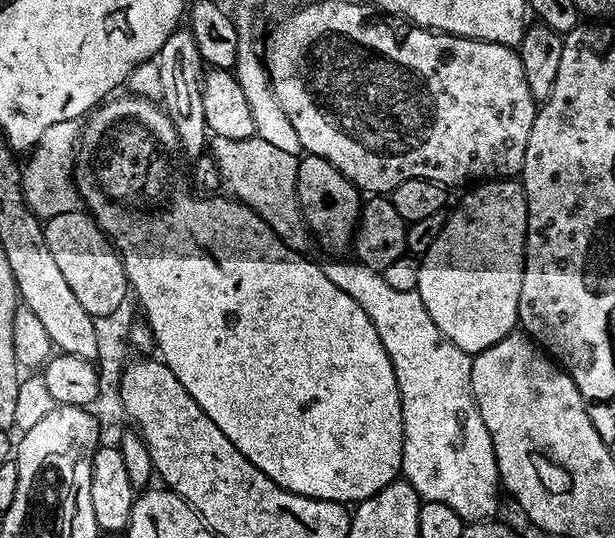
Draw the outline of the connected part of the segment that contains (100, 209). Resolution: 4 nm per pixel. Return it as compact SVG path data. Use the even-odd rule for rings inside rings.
M122 95L107 99L89 113L80 132L76 183L85 207L97 220L102 231L110 237L122 257L127 285L132 289L133 295L134 292L138 295L138 300L142 303L141 315L154 332L157 355L172 370L172 374L180 378L180 386L184 386L184 390L192 394L200 410L204 410L204 414L208 414L208 418L212 418L212 422L216 422L216 426L224 430L232 446L236 446L236 450L240 450L244 458L253 462L281 488L317 500L336 500L347 506L372 498L372 494L384 490L384 486L399 479L402 471L402 399L394 367L388 358L388 350L384 350L384 342L380 342L380 334L376 334L372 318L364 314L356 298L344 294L344 290L340 290L340 286L336 286L336 282L328 278L321 263L313 264L312 261L305 260L307 257L303 253L289 248L247 204L225 195L195 194L186 188L178 188L182 180L178 176L170 176L170 160L166 157L178 144L178 135L169 115L155 101L154 105L142 96ZM106 120L114 121L106 128ZM137 196L151 200L151 212L147 214L146 220L138 221L137 210L129 204L129 200L134 200Z

